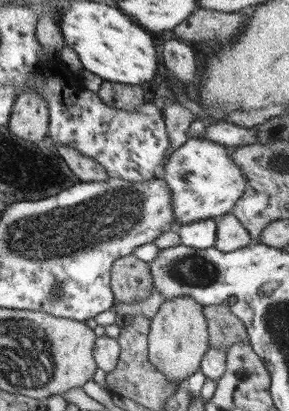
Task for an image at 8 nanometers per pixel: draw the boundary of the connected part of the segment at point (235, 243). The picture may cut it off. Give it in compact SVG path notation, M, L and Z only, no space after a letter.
M231 212L216 220L215 249L229 253L248 247L251 243L253 243L253 239L247 229Z

